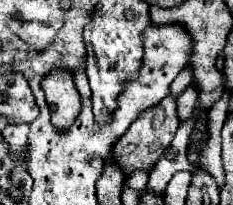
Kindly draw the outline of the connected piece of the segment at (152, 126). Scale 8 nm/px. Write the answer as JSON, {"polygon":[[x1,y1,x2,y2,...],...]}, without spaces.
{"polygon":[[167,96,161,100,161,108,149,108,139,118,129,126,125,136,113,146,111,156,113,162,123,170,125,176,131,176,135,170,151,172,155,162,161,158,161,154,167,150,171,144,175,130,179,128,179,118,177,118,177,100,173,96]]}

